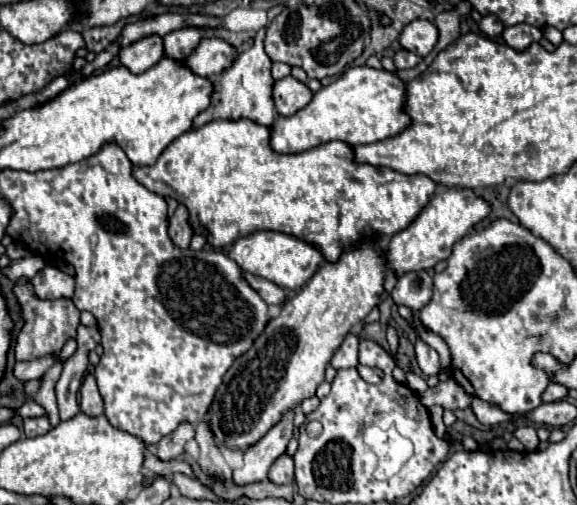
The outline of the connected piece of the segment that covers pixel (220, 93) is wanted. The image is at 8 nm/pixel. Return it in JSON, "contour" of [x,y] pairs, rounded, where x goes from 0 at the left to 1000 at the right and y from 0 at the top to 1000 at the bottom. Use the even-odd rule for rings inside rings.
{"contour":[[[454,53],[444,65],[437,93],[423,97],[409,113],[402,133],[395,133],[388,145],[371,152],[374,180],[367,188],[367,204],[354,224],[347,224],[336,236],[336,251],[347,251],[367,236],[419,236],[419,232],[426,232],[447,248],[461,248],[461,251],[471,248],[471,240],[475,240],[475,200],[471,200],[475,156],[468,149],[471,121],[458,105],[458,65],[461,65],[461,53]]]}

